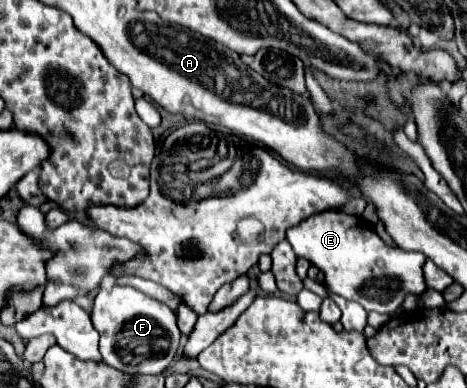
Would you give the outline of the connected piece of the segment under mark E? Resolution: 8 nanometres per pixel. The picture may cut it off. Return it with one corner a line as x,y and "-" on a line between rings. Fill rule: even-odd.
326,210
312,214
298,226
290,228
286,240
292,244
296,256
306,258
320,272
324,272
324,284
332,294
362,304
366,312
394,314
398,308
402,308
406,296
422,296
428,290
422,272
426,256
392,248
372,228
356,224
368,222
362,216
-
363,284
368,284
370,298
360,289

